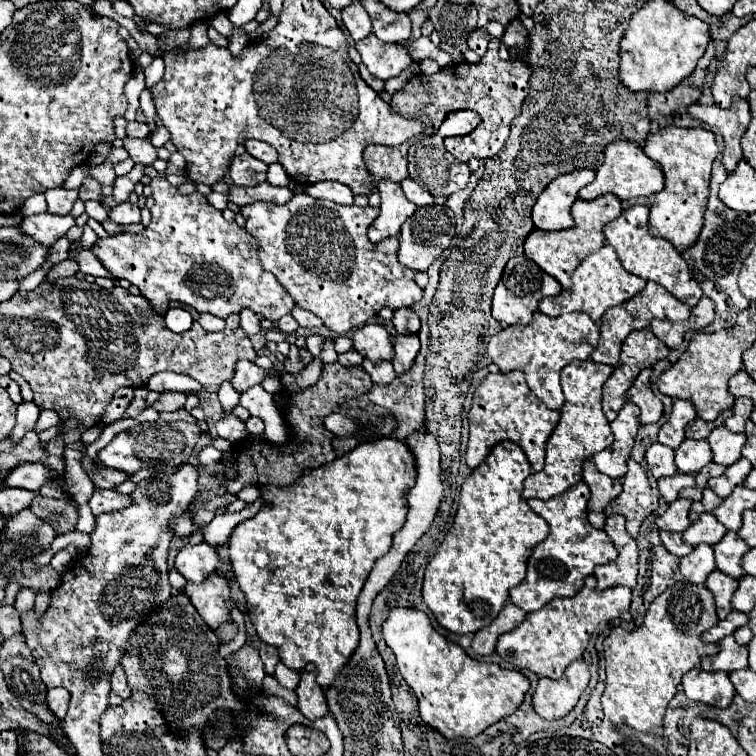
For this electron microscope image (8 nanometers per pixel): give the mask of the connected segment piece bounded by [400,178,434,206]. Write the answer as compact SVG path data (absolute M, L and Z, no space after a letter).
M412 178L402 180L400 186L402 186L406 198L408 198L410 202L414 202L416 206L426 206L426 204L432 204L432 202L434 202L434 198L432 198L424 188L420 188Z

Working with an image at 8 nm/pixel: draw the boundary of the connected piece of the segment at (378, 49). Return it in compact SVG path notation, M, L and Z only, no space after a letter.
M374 34L356 42L356 50L360 52L362 62L368 66L370 74L380 80L390 80L412 64L406 46L380 42Z

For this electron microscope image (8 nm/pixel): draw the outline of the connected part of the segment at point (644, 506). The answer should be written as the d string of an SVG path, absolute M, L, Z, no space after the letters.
M628 460L628 472L622 478L622 494L606 506L606 516L622 514L626 518L626 530L632 538L638 536L642 520L658 508L658 498L652 494L646 472L634 460Z

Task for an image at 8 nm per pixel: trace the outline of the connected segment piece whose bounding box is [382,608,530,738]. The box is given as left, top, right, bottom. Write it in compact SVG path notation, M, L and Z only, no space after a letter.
M392 608L382 632L396 656L398 670L418 698L420 718L444 738L478 736L484 728L514 714L530 688L522 672L470 658L458 644L440 636L422 610Z

